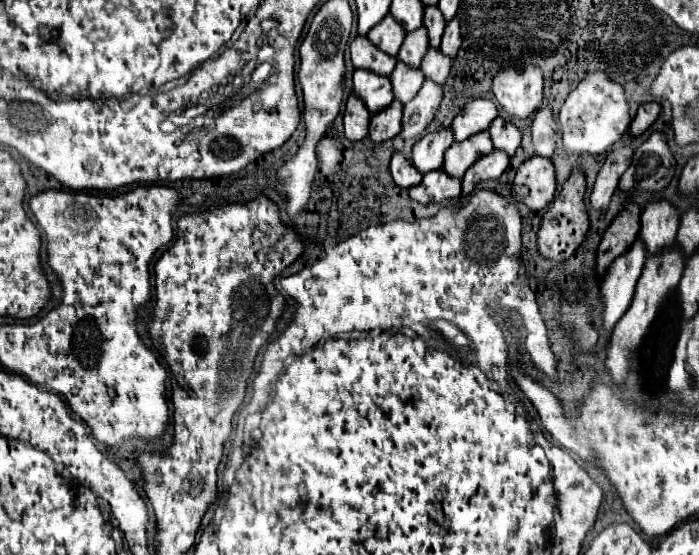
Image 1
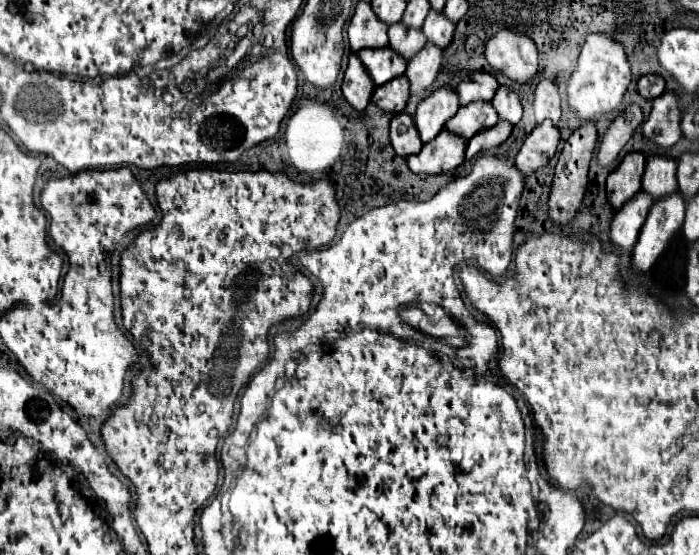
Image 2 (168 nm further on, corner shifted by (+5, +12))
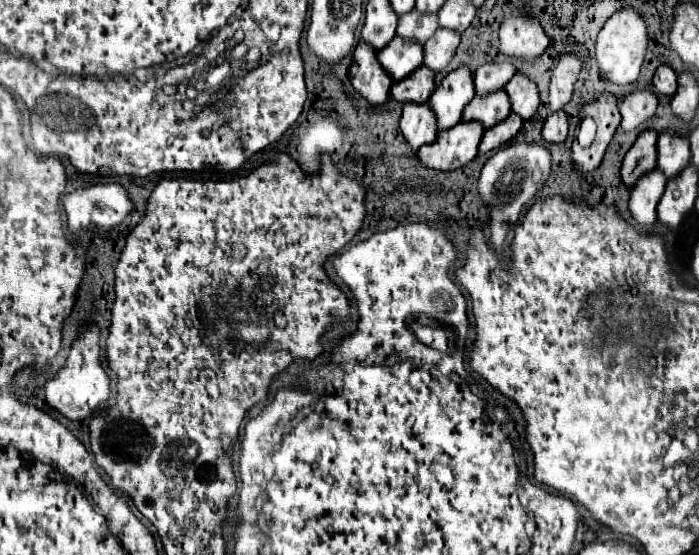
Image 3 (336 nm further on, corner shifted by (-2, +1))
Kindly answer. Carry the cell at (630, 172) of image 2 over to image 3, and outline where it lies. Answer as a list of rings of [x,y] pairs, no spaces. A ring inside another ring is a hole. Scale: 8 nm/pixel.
[[[644,131],[626,153],[622,165],[622,181],[628,189],[632,189],[642,175],[656,167],[656,139],[656,131]]]

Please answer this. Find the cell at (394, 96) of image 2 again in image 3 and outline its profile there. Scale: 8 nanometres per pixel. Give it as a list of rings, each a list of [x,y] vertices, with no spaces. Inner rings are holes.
[[[418,67],[404,83],[394,83],[390,89],[390,99],[398,103],[426,103],[434,85],[434,75],[428,71],[428,67]]]

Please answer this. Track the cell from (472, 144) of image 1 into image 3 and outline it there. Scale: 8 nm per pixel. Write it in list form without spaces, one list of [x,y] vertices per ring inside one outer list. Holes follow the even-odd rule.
[[[496,91],[496,95],[488,95],[484,99],[472,99],[462,115],[464,123],[470,121],[478,121],[484,129],[490,129],[498,123],[502,123],[508,115],[510,115],[510,103],[508,103],[508,95],[504,95],[504,91]]]

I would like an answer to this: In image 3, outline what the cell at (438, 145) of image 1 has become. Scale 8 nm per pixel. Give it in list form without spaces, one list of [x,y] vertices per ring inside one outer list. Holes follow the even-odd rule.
[[[464,67],[448,73],[428,99],[428,105],[436,117],[438,131],[454,127],[460,121],[460,115],[472,97],[474,83],[470,69]]]

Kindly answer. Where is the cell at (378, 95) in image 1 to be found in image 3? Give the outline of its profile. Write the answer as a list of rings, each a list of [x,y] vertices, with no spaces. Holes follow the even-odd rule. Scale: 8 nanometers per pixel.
[[[392,39],[392,43],[378,53],[378,61],[392,81],[402,81],[422,65],[422,47],[404,43],[404,39]]]

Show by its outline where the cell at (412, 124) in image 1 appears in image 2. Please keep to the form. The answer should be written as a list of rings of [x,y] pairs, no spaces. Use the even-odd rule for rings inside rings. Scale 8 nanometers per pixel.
[[[427,42],[425,48],[421,48],[421,52],[413,56],[413,60],[409,60],[405,76],[411,82],[411,94],[419,94],[421,90],[433,84],[441,66],[441,56],[443,56],[443,48],[437,48],[435,44]]]

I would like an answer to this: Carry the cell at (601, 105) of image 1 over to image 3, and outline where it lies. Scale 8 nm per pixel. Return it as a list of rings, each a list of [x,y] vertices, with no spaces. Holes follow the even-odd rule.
[[[622,9],[622,11],[614,13],[606,21],[602,31],[598,33],[598,41],[596,41],[594,59],[598,65],[600,79],[604,79],[612,85],[618,85],[622,89],[630,89],[638,79],[640,65],[642,65],[644,53],[646,53],[646,45],[648,45],[648,33],[646,33],[644,19],[640,19],[640,15],[630,9]]]

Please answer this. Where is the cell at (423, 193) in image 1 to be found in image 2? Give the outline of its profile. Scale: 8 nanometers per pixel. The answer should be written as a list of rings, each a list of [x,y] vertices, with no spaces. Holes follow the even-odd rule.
[[[441,130],[429,144],[423,144],[419,154],[409,156],[407,164],[417,174],[449,172],[465,160],[465,148],[467,140],[457,140],[457,136],[449,136],[449,132]]]

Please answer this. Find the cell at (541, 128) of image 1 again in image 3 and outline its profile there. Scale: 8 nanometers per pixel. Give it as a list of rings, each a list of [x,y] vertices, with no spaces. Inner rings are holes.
[[[566,53],[560,57],[558,67],[554,69],[552,81],[550,81],[550,95],[548,95],[548,113],[562,111],[566,103],[572,97],[574,83],[580,75],[580,59],[574,53]]]

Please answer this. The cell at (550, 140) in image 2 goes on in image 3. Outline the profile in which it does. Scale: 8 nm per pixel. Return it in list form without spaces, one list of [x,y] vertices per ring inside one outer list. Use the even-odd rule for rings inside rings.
[[[564,111],[550,115],[544,121],[544,129],[542,129],[542,137],[548,145],[558,145],[564,143],[568,137],[568,117]]]

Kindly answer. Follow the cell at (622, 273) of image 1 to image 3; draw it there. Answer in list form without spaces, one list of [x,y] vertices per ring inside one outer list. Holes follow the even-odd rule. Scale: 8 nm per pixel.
[[[656,169],[644,175],[640,183],[636,183],[634,191],[630,193],[630,203],[628,203],[630,215],[636,223],[640,223],[642,227],[652,227],[656,223],[656,205],[664,189],[666,189],[666,179]]]

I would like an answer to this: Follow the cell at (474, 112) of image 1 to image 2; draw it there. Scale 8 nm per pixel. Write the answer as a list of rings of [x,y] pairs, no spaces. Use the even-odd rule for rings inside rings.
[[[473,72],[467,80],[463,80],[459,86],[457,86],[457,92],[459,92],[459,102],[461,104],[469,104],[469,102],[475,102],[475,100],[491,100],[497,92],[497,78],[495,74],[491,72]]]

